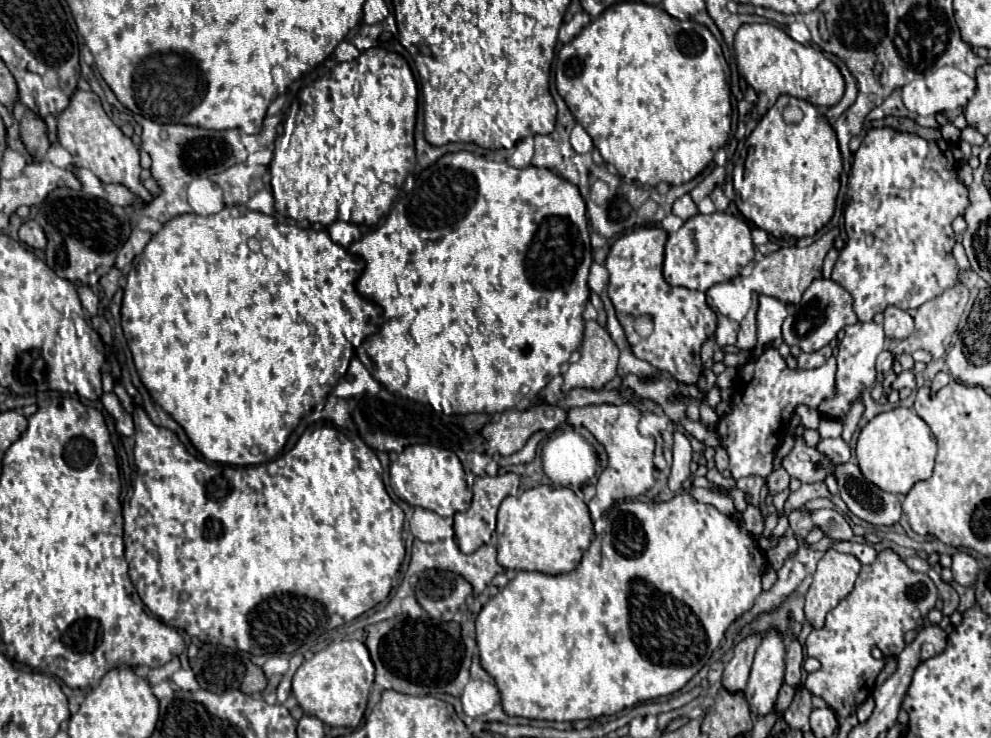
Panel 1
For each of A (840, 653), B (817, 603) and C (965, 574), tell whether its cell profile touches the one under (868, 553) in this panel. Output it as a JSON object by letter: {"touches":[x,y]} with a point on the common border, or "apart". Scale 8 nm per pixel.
{"A":{"touches":[871,562]},"B":{"touches":[848,554]},"C":"apart"}

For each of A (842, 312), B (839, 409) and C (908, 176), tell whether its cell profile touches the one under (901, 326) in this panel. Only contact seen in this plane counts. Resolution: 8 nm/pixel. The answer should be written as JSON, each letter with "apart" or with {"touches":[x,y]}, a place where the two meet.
{"A":"apart","B":{"touches":[884,332]},"C":{"touches":[897,307]}}

